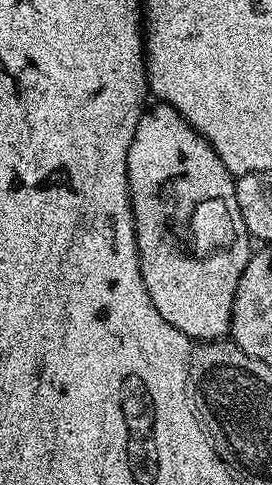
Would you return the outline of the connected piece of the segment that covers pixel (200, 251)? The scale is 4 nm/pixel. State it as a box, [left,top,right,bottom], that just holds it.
[126,102,253,342]

